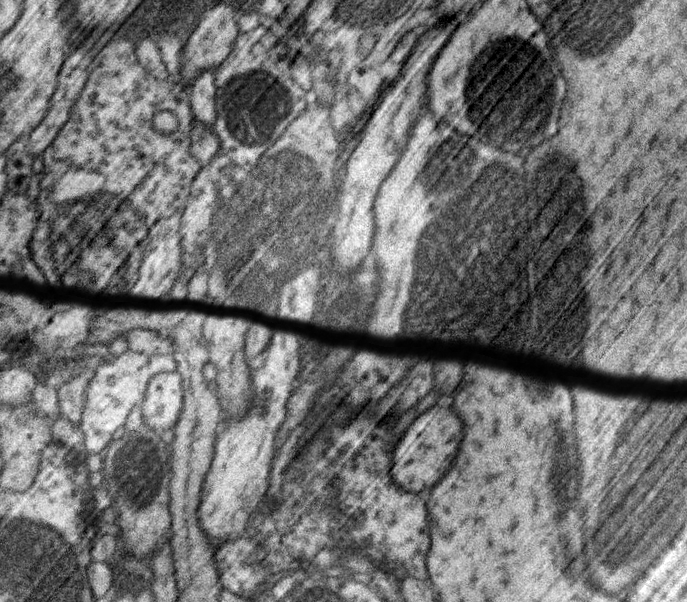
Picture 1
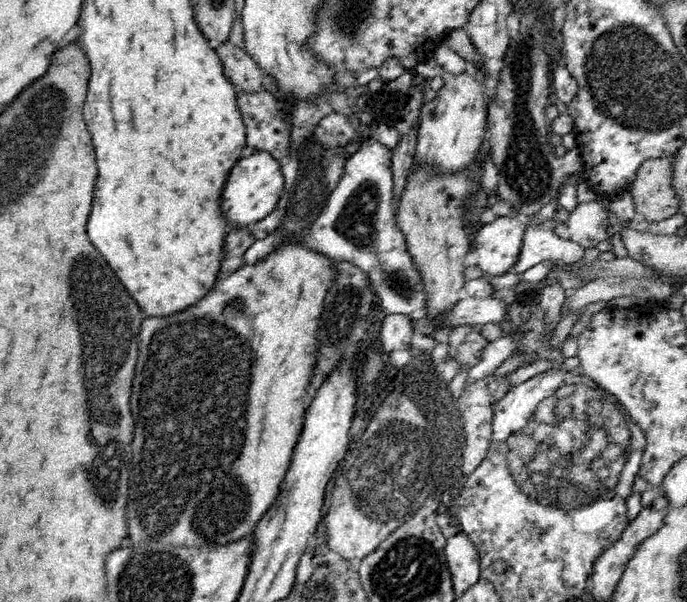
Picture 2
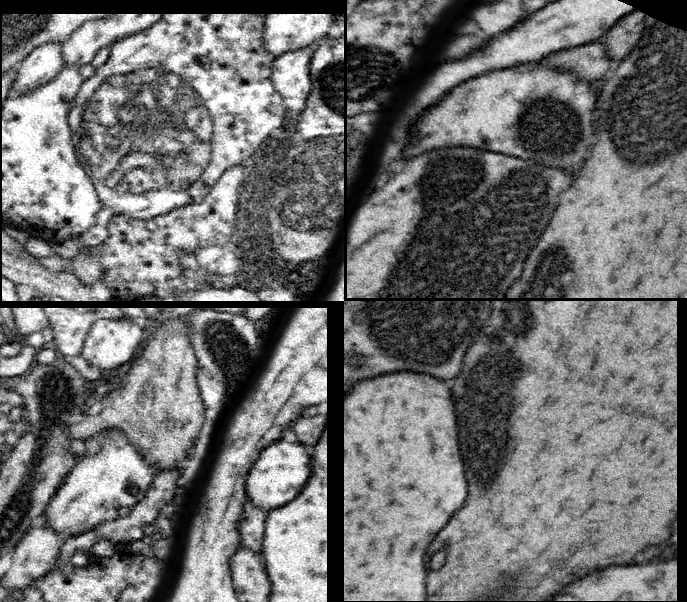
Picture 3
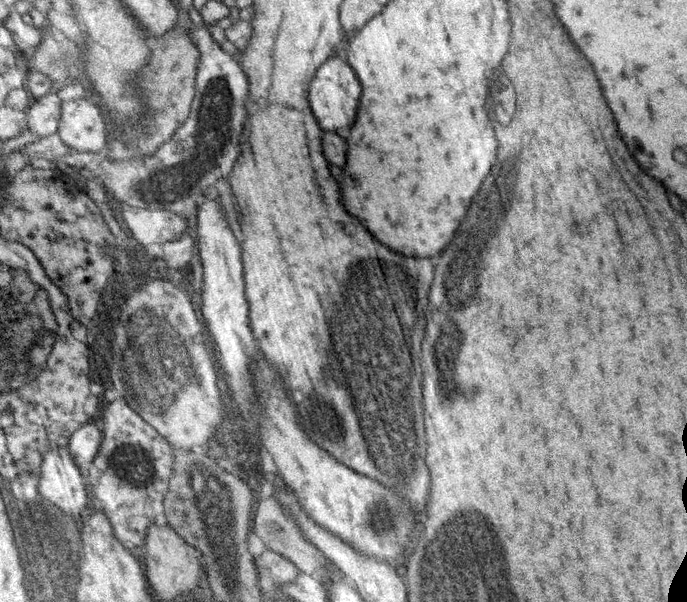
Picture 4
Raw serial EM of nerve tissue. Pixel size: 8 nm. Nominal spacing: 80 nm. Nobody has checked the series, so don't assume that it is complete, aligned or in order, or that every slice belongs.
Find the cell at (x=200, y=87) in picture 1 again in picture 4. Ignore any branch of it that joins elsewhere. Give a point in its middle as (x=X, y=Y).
(x=87, y=442)

